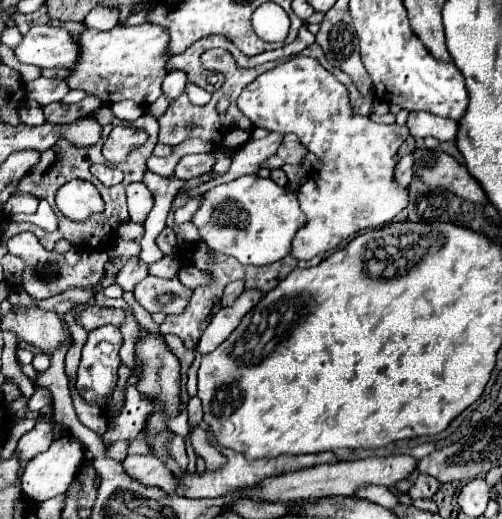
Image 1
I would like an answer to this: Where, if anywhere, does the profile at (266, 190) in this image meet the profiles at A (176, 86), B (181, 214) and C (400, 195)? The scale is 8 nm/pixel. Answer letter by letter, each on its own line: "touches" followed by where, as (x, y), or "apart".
A: apart
B: touches (196, 207)
C: touches (302, 225)

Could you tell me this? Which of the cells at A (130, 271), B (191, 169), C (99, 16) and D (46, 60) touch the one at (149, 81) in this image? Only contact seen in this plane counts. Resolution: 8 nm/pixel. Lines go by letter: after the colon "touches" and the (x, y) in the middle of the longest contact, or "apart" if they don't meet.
A: apart
B: apart
C: touches (102, 30)
D: touches (79, 54)

